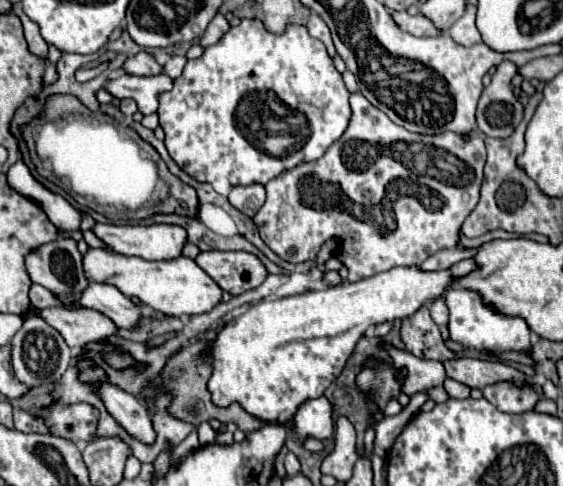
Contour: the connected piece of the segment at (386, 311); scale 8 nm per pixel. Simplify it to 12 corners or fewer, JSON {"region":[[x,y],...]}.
{"region":[[396,268],[250,306],[210,342],[208,392],[286,424],[360,336],[448,270]]}

